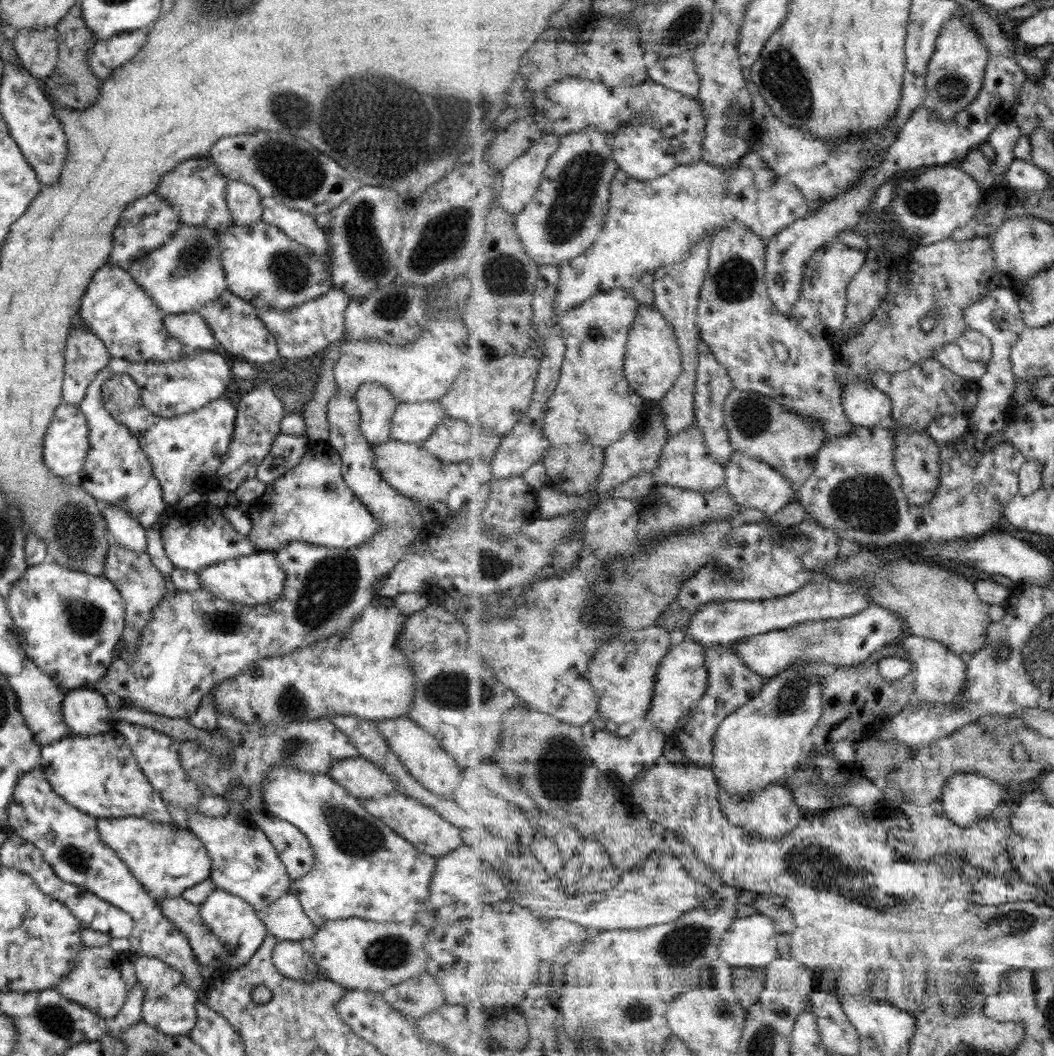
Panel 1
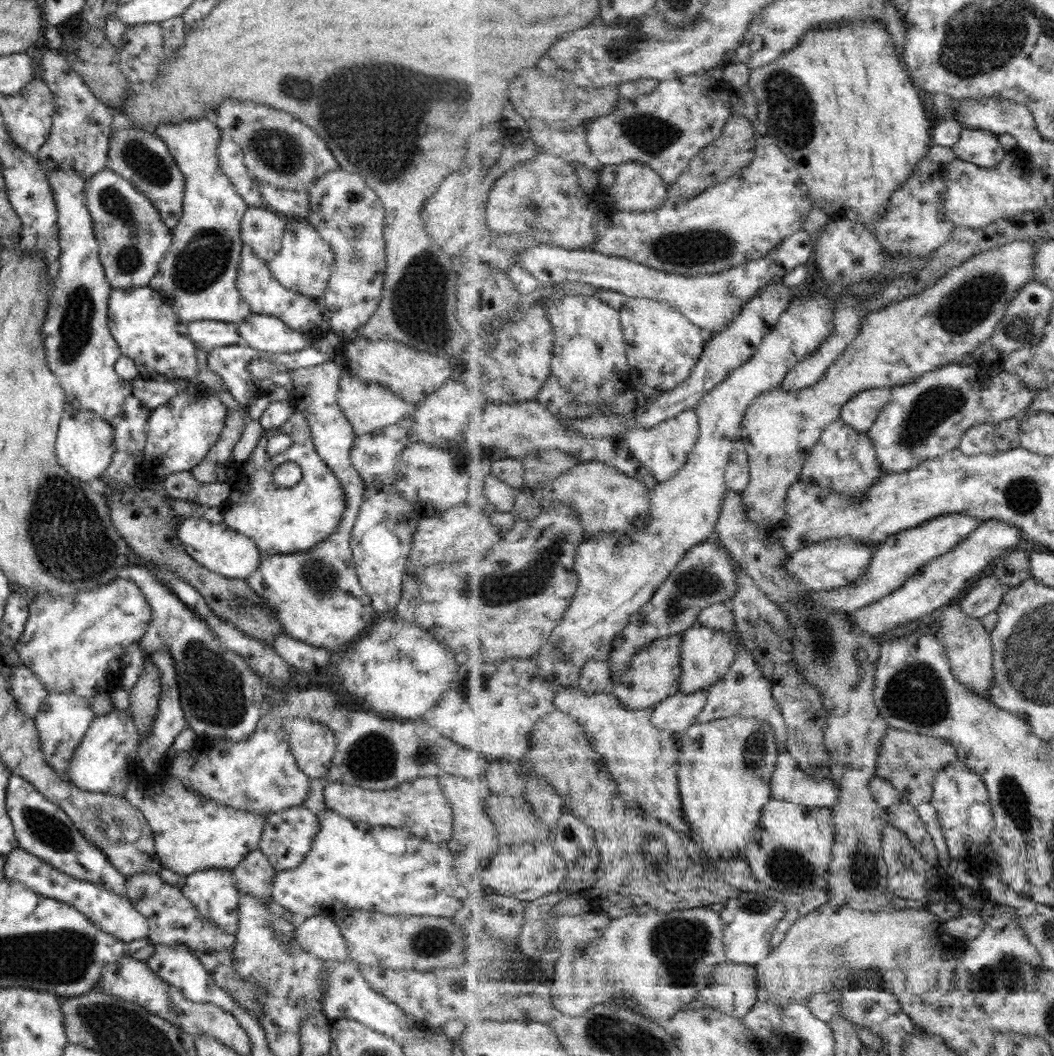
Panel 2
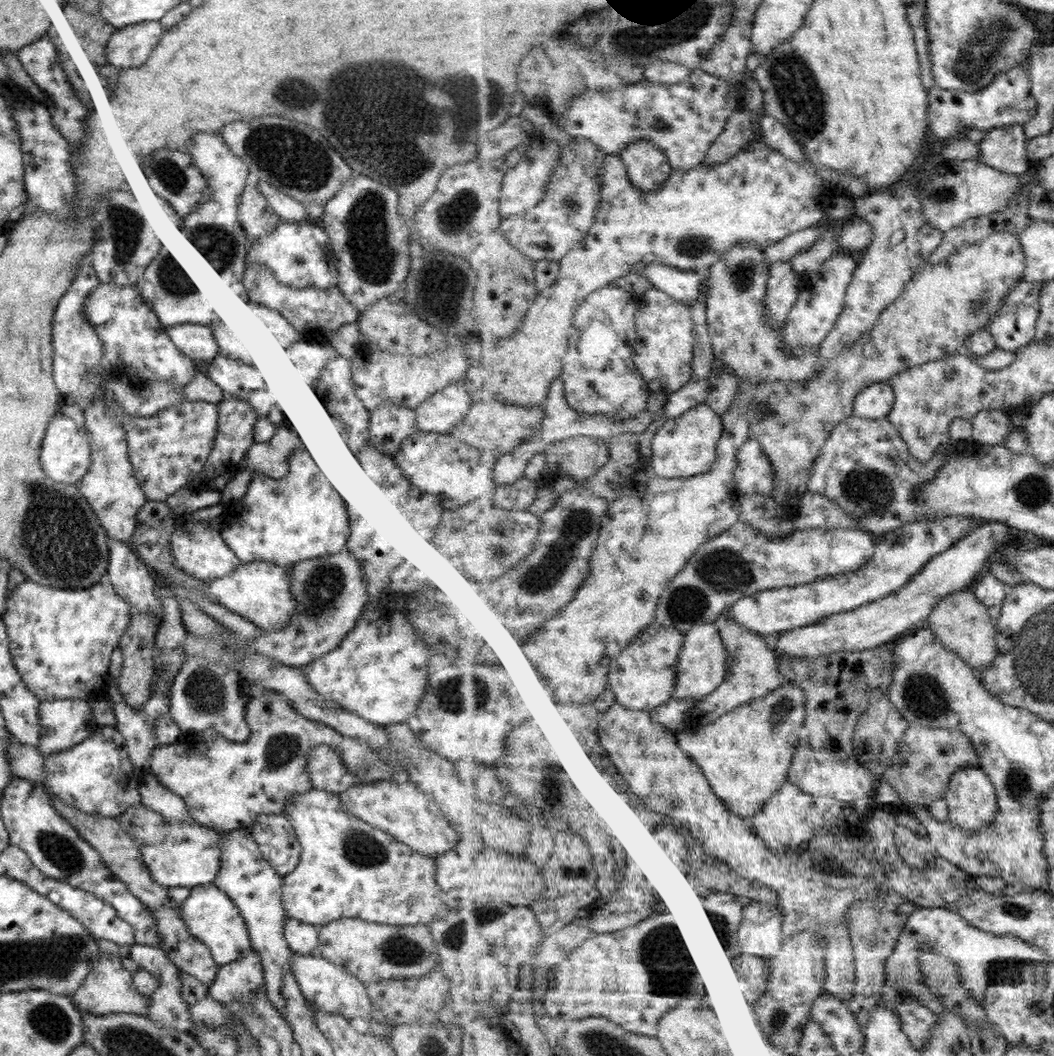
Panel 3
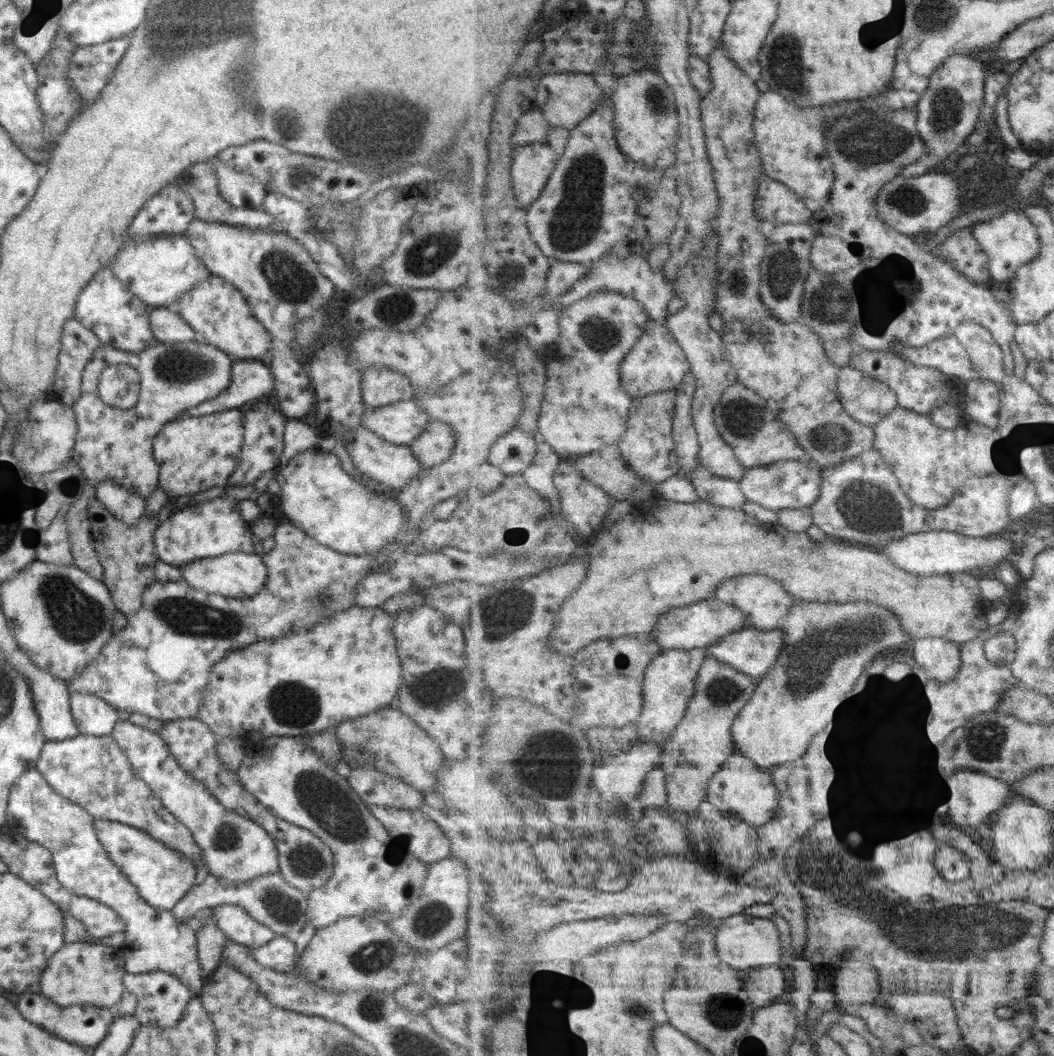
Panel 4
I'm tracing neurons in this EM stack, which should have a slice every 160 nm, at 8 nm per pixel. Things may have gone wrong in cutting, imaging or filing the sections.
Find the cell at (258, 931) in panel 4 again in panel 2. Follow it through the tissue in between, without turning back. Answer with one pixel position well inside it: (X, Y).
(213, 893)

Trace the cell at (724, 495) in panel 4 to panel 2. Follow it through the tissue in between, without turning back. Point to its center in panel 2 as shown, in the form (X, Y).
(666, 450)

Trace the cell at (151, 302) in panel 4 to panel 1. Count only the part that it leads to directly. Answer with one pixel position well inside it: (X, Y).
(187, 272)

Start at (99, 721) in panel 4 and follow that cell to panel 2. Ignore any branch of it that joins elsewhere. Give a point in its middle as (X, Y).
(60, 725)

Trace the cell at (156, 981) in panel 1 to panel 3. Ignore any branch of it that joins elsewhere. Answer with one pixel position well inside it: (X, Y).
(167, 1009)

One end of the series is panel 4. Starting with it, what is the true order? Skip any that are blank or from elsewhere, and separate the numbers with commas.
4, 1, 3, 2

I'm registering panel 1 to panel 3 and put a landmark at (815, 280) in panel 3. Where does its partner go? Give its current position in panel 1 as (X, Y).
(806, 286)

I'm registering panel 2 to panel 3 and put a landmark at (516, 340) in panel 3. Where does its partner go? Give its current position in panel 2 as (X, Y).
(504, 348)

